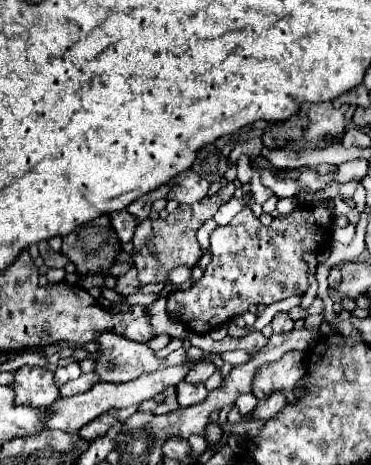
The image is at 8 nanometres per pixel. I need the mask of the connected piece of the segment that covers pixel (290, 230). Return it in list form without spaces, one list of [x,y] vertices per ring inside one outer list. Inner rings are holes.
[[[245,206],[227,226],[217,226],[211,232],[211,264],[205,268],[205,274],[199,282],[195,282],[189,290],[175,292],[169,296],[167,302],[167,314],[169,312],[183,312],[181,322],[199,334],[205,334],[233,316],[239,316],[247,312],[251,304],[273,304],[277,300],[289,298],[293,294],[303,294],[307,290],[307,262],[303,256],[307,252],[319,254],[321,248],[327,246],[333,234],[333,210],[329,206],[297,206],[289,214],[277,216],[269,226],[263,226],[261,220],[251,212],[249,206]]]

